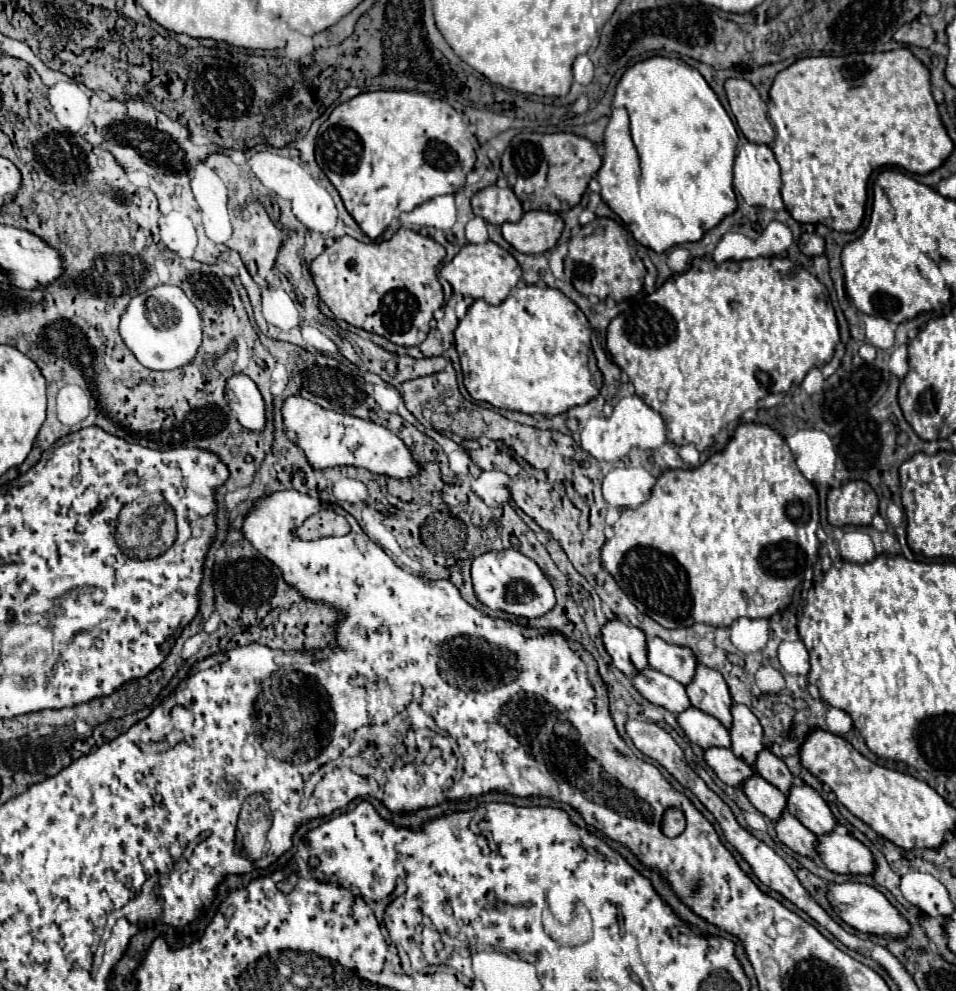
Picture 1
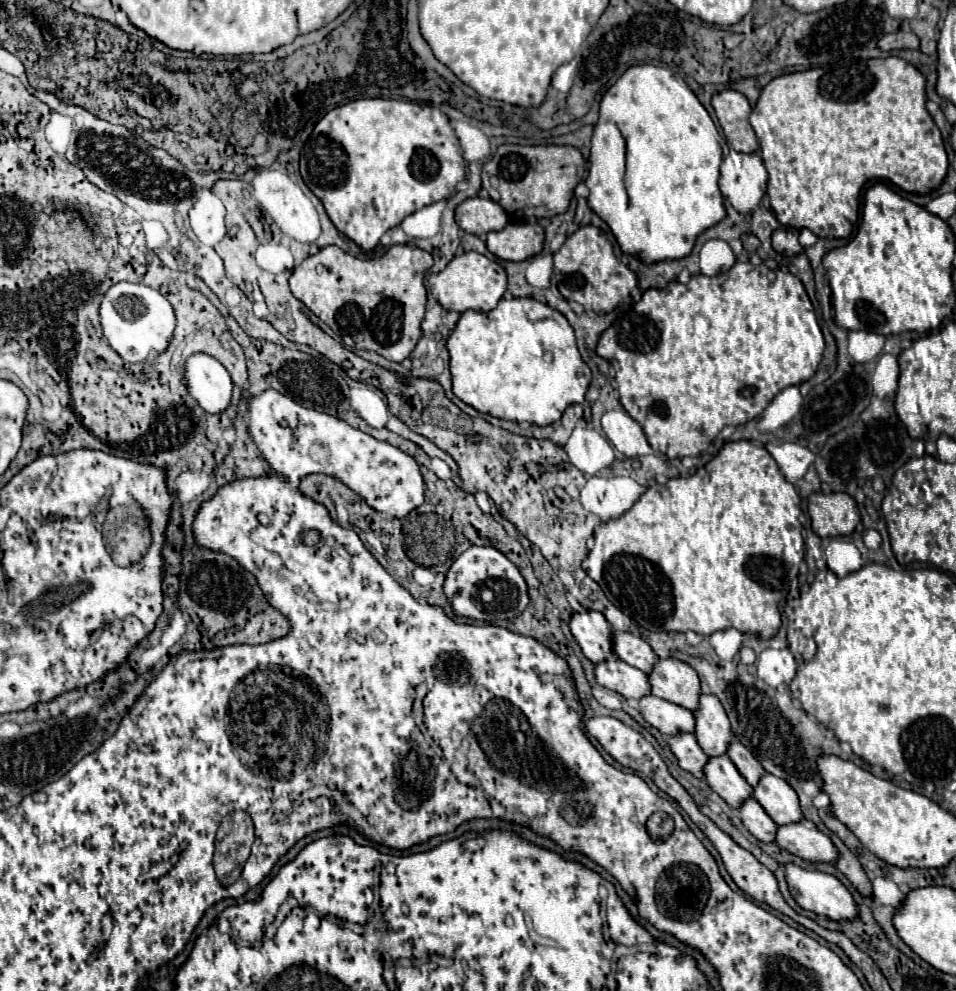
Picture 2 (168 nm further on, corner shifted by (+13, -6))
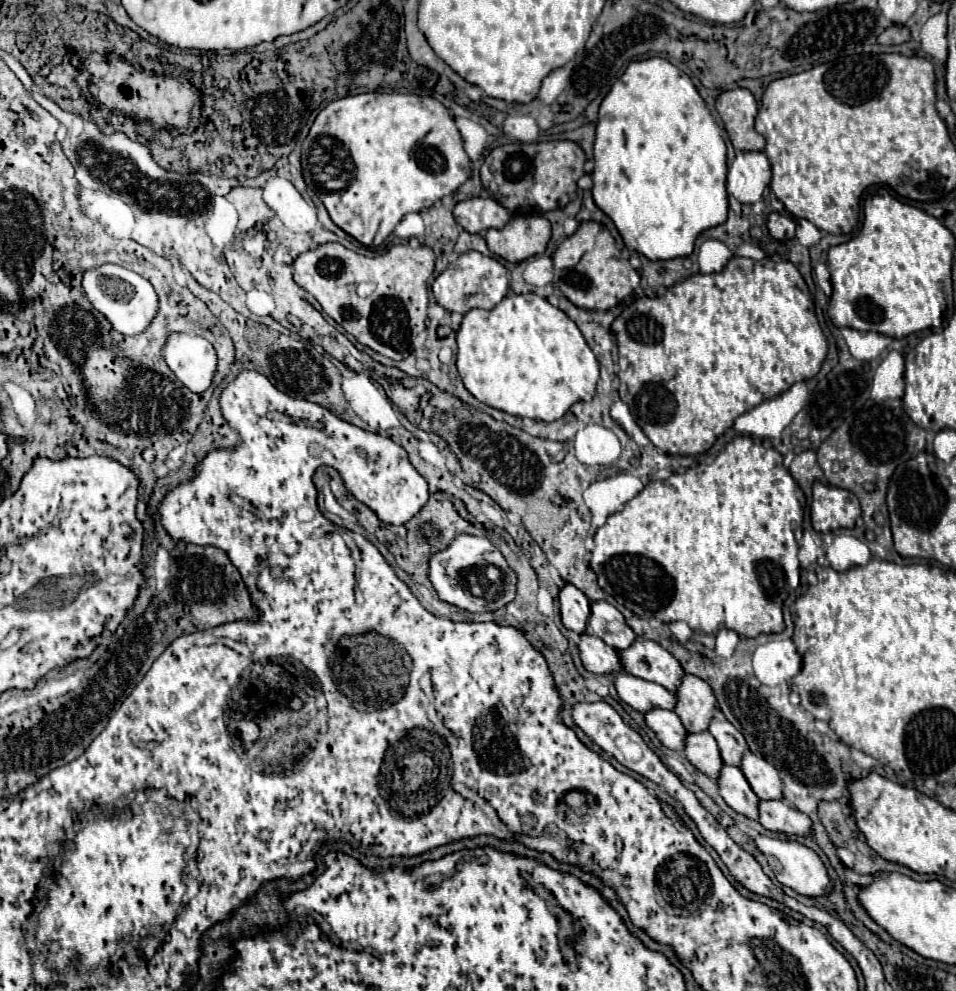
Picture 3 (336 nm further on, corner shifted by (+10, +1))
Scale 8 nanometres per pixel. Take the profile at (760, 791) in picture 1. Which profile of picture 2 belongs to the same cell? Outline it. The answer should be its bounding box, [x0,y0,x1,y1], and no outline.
[704,757,752,809]

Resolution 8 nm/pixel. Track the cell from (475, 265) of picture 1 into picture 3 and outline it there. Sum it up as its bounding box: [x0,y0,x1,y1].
[431,250,509,314]

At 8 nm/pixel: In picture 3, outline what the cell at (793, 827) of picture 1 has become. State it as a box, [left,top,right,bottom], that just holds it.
[717,764,759,820]

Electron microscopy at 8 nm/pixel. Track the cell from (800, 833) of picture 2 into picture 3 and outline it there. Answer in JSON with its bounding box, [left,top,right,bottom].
[759,800,811,836]

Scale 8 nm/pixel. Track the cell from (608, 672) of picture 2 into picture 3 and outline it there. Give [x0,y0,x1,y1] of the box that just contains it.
[579,632,621,674]

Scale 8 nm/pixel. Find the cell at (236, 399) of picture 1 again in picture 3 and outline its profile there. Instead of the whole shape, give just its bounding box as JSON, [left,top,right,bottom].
[163,332,217,392]

